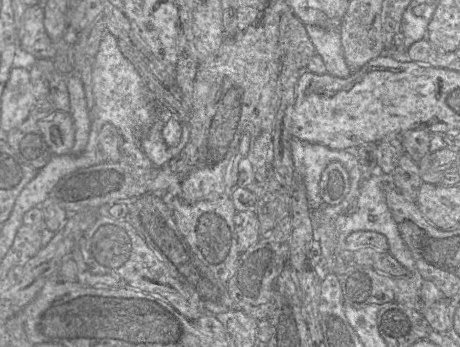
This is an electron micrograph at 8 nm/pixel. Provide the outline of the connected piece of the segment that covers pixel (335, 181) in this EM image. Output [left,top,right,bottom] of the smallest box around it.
[319,161,350,205]

